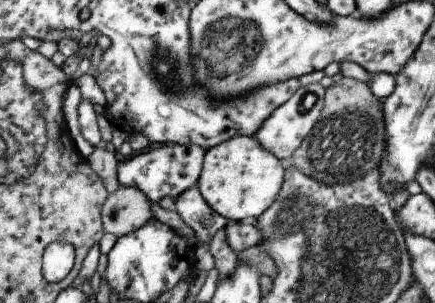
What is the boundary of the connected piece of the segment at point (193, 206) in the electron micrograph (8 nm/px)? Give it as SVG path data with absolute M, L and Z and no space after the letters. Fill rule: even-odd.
M197 185L179 194L179 198L175 199L175 212L181 216L187 226L191 227L195 232L194 236L198 238L195 268L205 270L205 272L211 270L214 268L215 259L211 254L209 244L213 236L230 220L211 210L211 206L205 202Z

